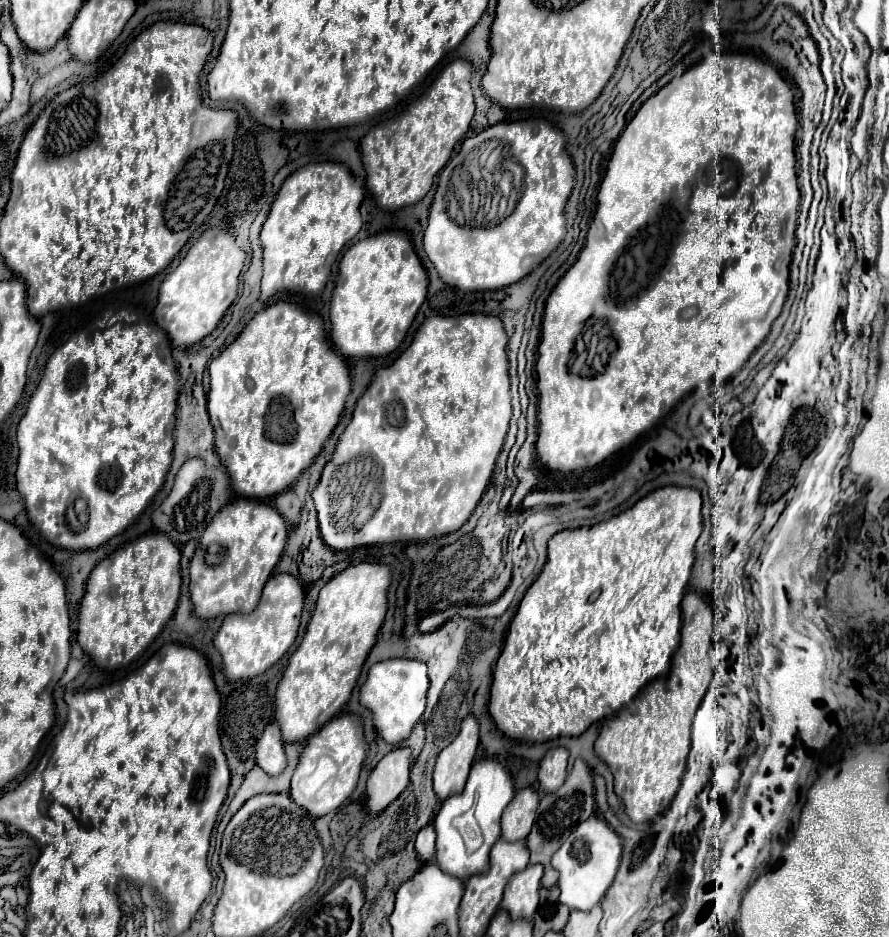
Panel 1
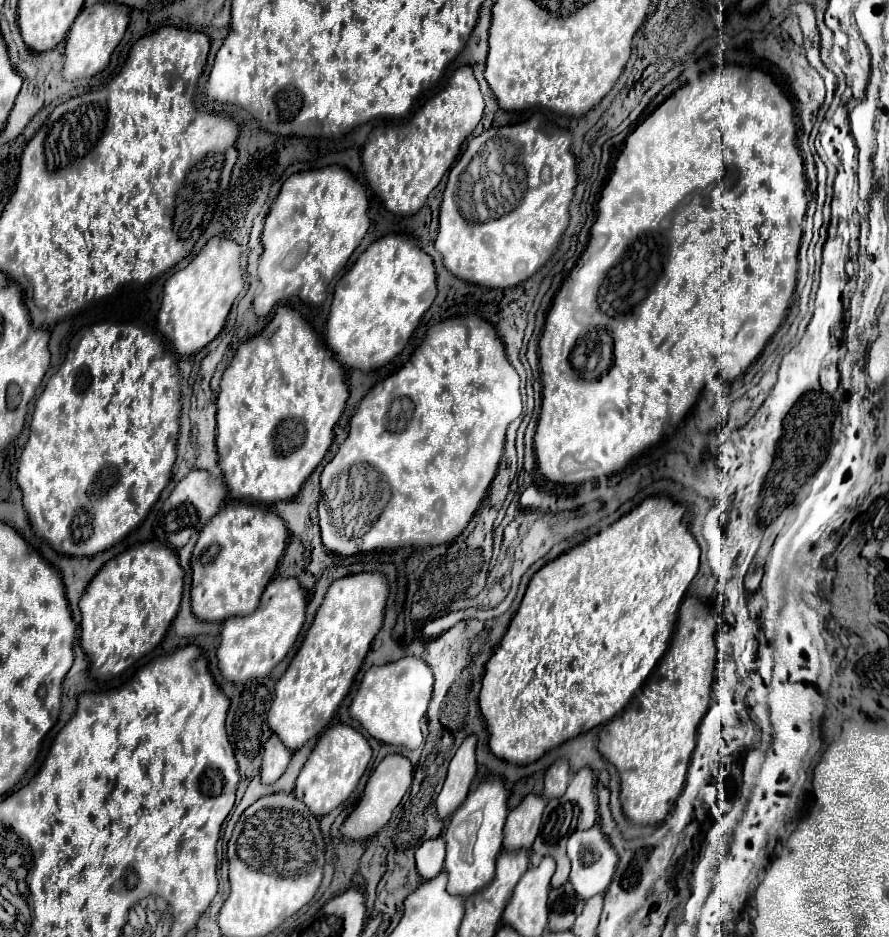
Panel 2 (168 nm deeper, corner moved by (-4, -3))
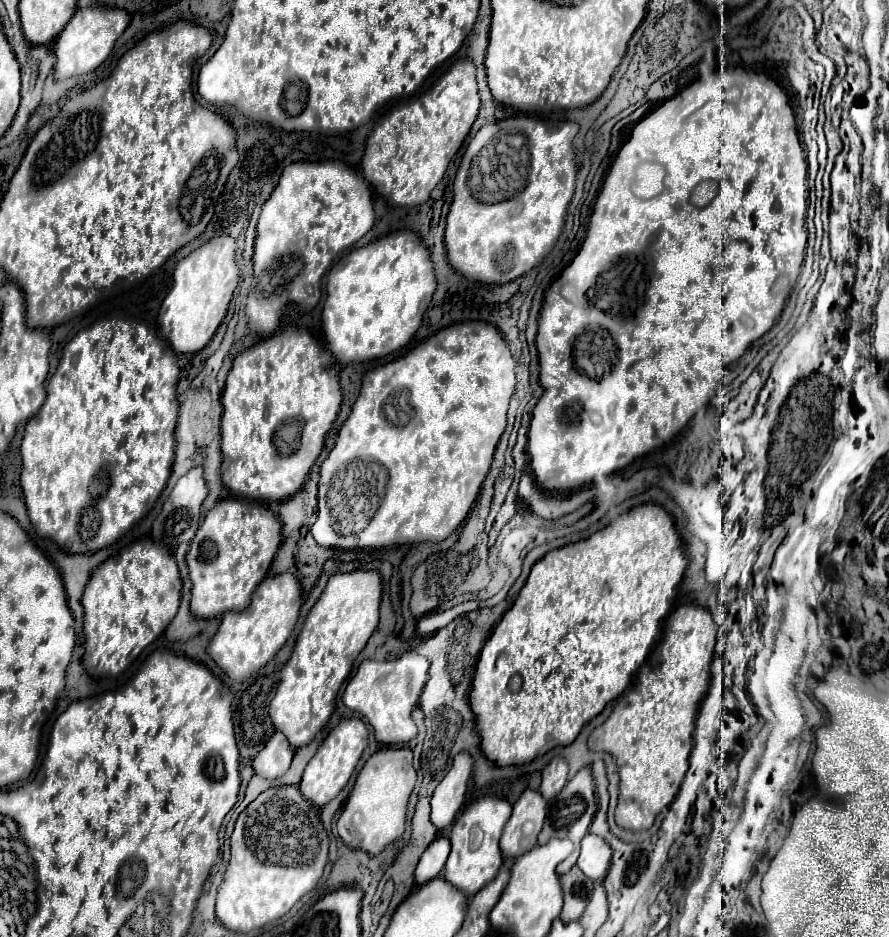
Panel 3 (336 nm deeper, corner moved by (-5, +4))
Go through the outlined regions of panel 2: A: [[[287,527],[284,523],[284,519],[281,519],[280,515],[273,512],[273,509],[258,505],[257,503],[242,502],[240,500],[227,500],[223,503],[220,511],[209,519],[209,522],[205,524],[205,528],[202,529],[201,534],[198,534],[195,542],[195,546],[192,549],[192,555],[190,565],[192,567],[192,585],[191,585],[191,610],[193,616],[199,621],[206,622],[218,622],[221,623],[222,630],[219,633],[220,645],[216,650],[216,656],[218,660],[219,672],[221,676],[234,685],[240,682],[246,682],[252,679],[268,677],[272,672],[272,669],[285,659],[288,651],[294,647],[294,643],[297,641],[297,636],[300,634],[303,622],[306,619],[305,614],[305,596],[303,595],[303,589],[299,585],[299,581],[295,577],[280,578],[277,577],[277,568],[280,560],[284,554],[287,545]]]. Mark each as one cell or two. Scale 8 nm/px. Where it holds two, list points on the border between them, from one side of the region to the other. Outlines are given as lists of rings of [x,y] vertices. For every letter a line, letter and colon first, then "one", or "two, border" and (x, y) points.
A: two, border (276, 576), (264, 587), (258, 604), (251, 612), (244, 615), (229, 616), (221, 623)

